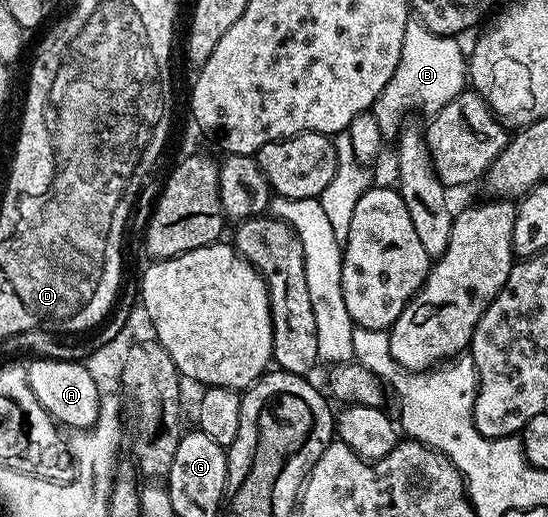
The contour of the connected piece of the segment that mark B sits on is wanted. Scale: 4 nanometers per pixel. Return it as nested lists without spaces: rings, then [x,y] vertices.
[[[409,19],[402,38],[402,54],[398,66],[370,109],[377,118],[384,138],[399,136],[405,123],[404,115],[411,108],[416,112],[434,114],[442,110],[442,106],[454,102],[454,98],[458,98],[458,94],[465,91],[469,83],[469,61],[466,59],[466,48],[460,42],[455,36],[434,34],[434,30],[430,30],[418,19]]]

